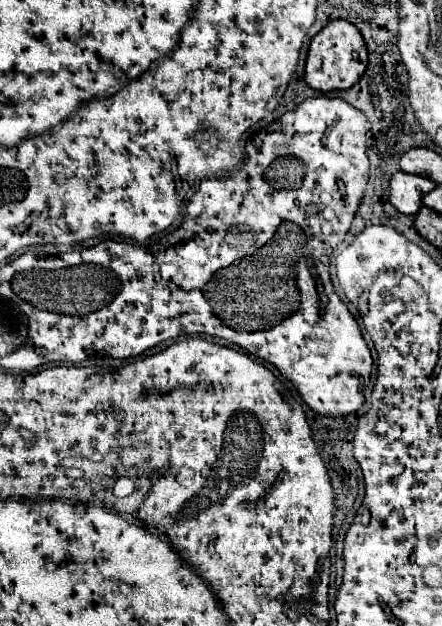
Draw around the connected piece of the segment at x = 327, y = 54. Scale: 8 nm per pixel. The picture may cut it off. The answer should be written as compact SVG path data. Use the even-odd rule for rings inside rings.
M333 20L311 40L307 68L305 68L305 80L311 88L321 90L321 92L345 90L359 82L365 68L367 68L367 46L363 42L361 32L347 20ZM353 52L359 54L357 60L353 58Z

